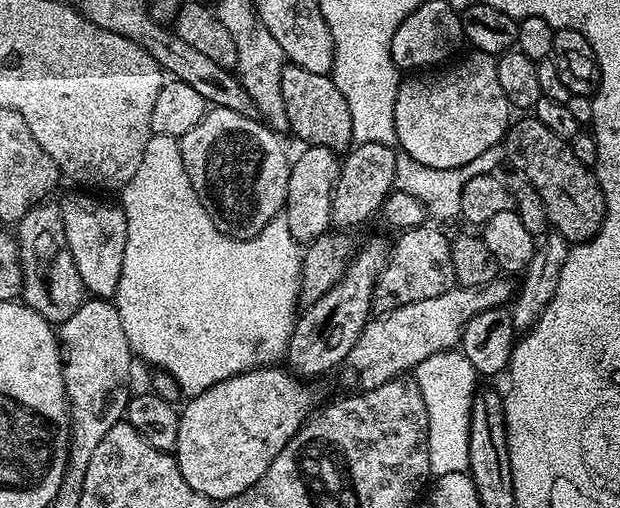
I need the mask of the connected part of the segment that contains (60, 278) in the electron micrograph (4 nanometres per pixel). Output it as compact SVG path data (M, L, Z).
M56 203L35 205L22 220L18 222L18 244L20 246L20 266L24 276L22 290L23 304L29 305L42 319L52 322L58 327L86 299L86 290L78 275L78 267L74 267L74 255L70 255L66 243L66 227L60 214L60 206Z

